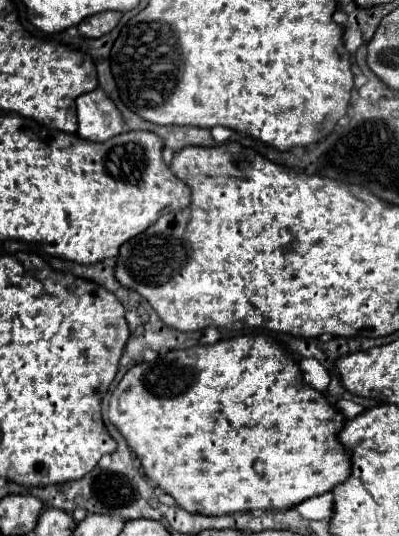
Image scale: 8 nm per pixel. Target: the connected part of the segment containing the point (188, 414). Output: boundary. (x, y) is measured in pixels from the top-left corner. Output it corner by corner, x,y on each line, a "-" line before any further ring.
251,333
251,335
237,335
231,339
221,339
213,345
195,345
189,349
173,349
173,353
163,355
155,359
153,363
137,363
133,365
117,389
113,391
113,397
109,401
109,419
117,425
117,429
127,439
129,447
137,457
141,459
141,465
145,469
145,475
155,481
165,493
173,495
177,505
183,507
189,513
201,513
201,515
227,515
227,513
241,513
241,511
253,511
253,509
289,509
299,505
301,501
323,495
327,491
333,491
339,483
343,483
351,475
351,455
339,441
339,431
343,429
345,417
339,413
339,409
331,403
331,399
325,393
319,393
317,389
309,387
303,381
301,369
295,363
293,357
289,357
281,343
269,335

